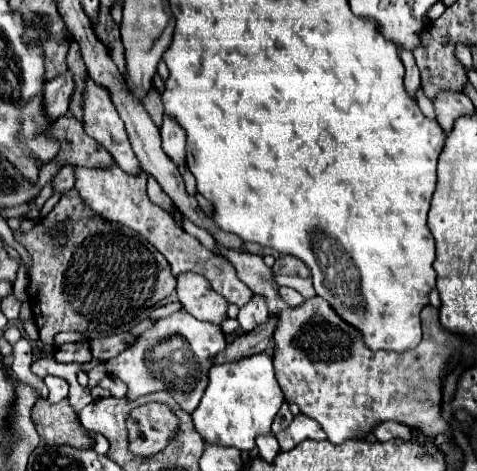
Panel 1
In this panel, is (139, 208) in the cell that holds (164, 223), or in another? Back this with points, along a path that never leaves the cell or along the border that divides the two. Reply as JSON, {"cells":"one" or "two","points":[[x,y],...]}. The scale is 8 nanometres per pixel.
{"cells":"one","points":[[152,212]]}

